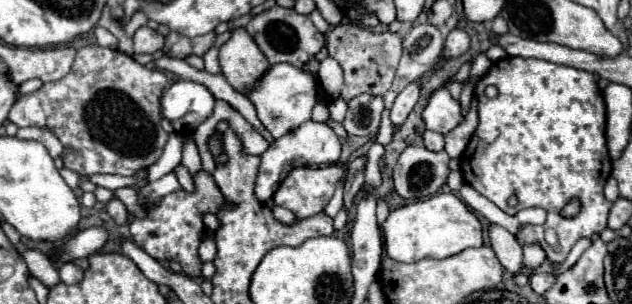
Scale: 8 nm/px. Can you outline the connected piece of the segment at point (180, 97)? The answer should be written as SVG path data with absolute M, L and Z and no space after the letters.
M180 79L162 93L162 115L174 125L176 133L188 137L212 115L214 103L214 95L204 85Z

